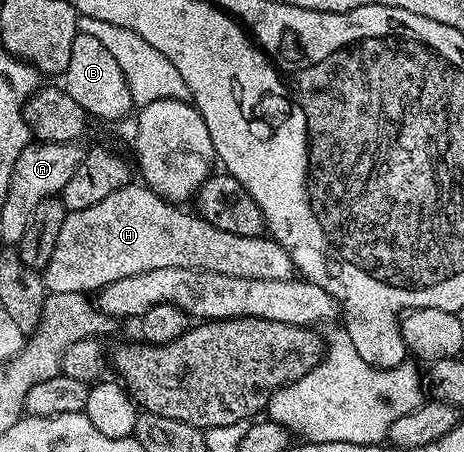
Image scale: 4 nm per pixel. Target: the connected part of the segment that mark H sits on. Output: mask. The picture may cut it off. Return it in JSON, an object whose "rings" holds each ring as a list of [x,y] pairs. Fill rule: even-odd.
{"rings":[[[131,182],[116,190],[116,194],[108,194],[108,198],[96,202],[96,206],[88,206],[88,210],[67,212],[64,226],[60,226],[60,238],[56,238],[56,250],[52,250],[52,258],[41,273],[47,293],[94,294],[120,278],[168,266],[199,268],[202,272],[226,274],[241,280],[289,280],[295,275],[294,261],[278,245],[277,240],[222,232],[212,227],[207,220],[193,220],[188,213],[181,212],[178,208],[181,207],[162,199],[151,188],[146,187],[145,183]]]}

